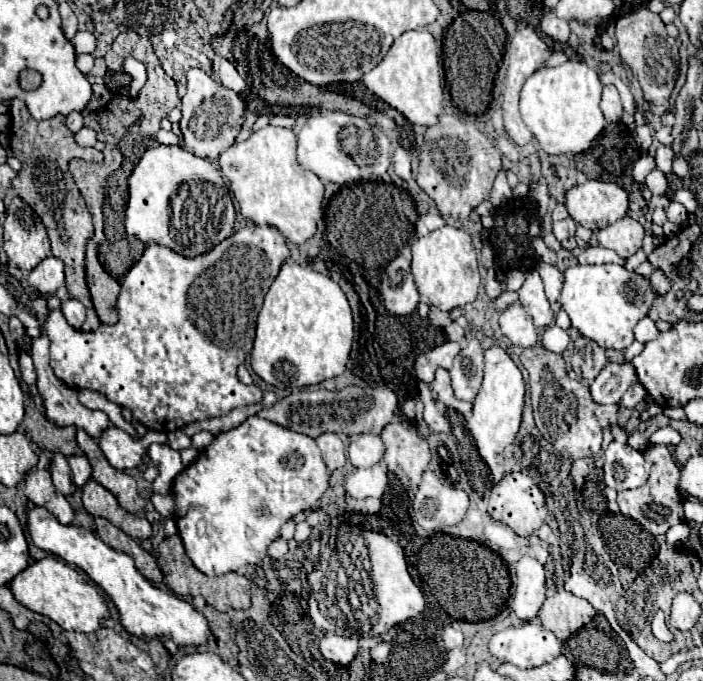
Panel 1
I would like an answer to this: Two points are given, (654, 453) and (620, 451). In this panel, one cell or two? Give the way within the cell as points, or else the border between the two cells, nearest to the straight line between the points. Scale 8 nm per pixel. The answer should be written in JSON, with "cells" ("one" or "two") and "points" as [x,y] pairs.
{"cells":"two","points":[[618,493],[633,491],[647,482],[650,474],[650,465],[648,465],[641,452]]}

